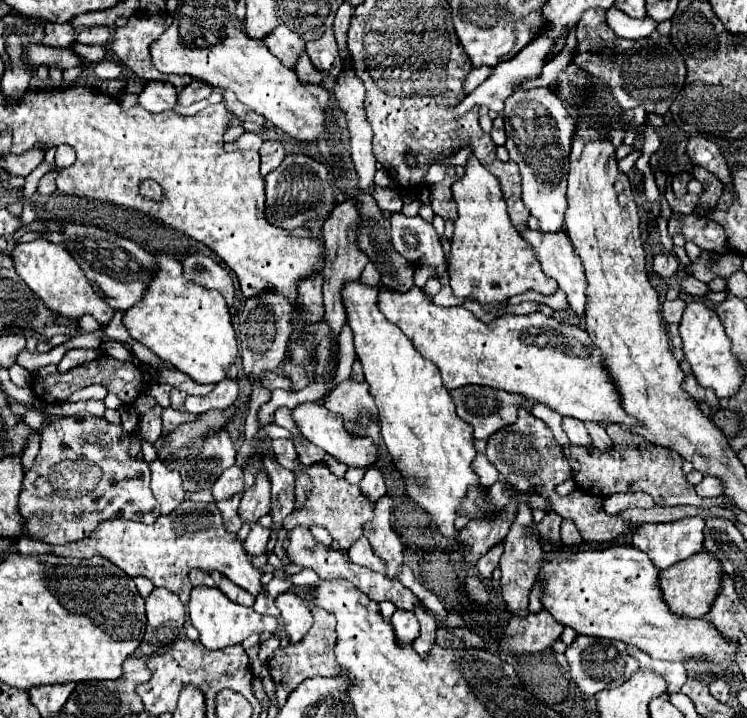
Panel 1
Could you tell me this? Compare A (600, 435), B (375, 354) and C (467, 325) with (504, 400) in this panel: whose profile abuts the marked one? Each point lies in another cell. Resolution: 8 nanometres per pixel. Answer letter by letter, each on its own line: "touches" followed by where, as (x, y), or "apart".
A: apart
B: touches (459, 415)
C: touches (490, 387)

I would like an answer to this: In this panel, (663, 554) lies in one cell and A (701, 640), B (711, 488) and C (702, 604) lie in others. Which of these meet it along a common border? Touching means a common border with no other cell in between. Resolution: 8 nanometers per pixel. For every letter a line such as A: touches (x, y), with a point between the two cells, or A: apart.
A: touches (644, 553)
B: apart
C: touches (682, 560)

